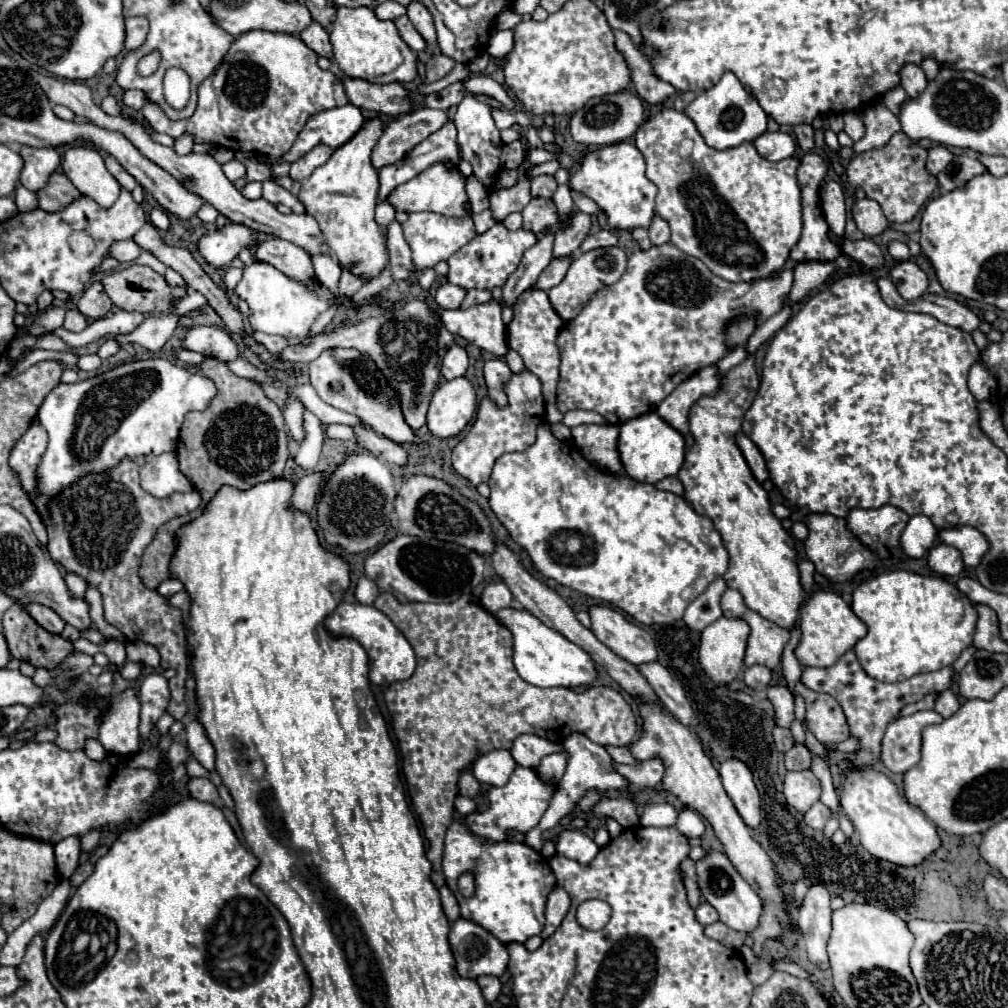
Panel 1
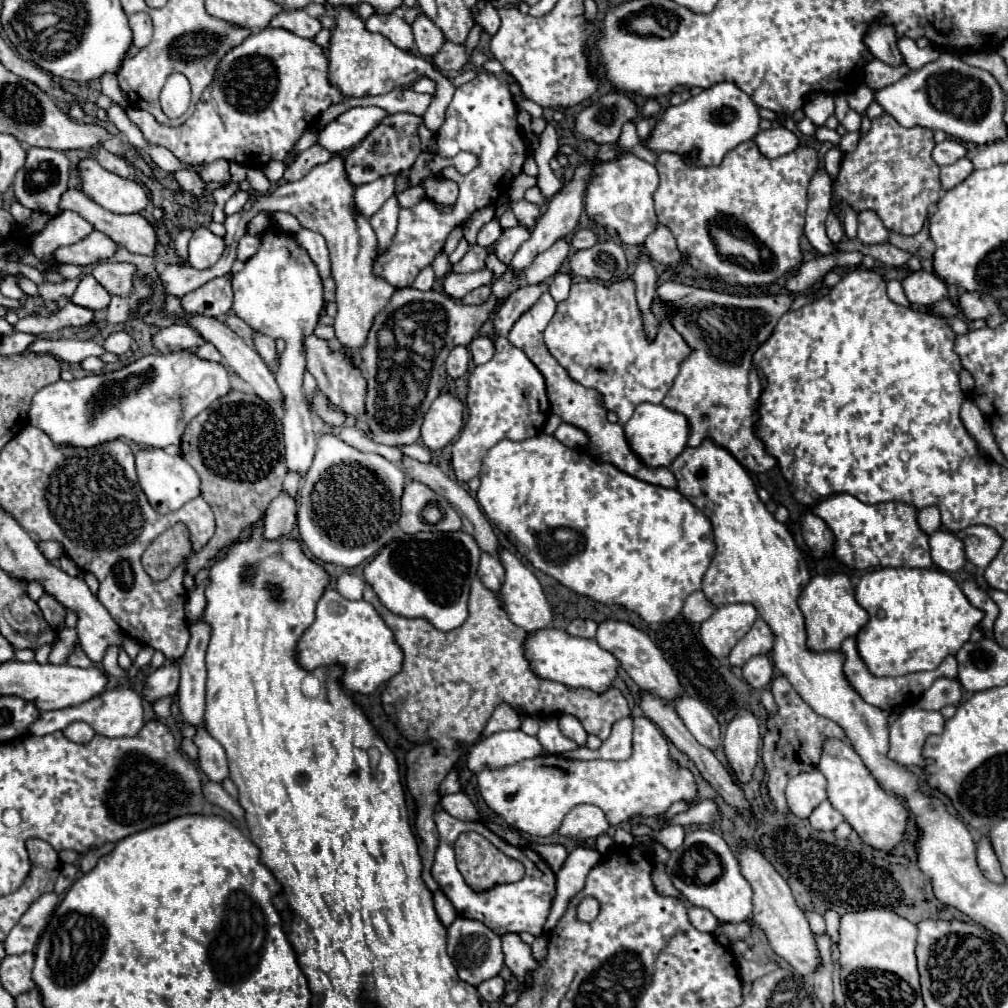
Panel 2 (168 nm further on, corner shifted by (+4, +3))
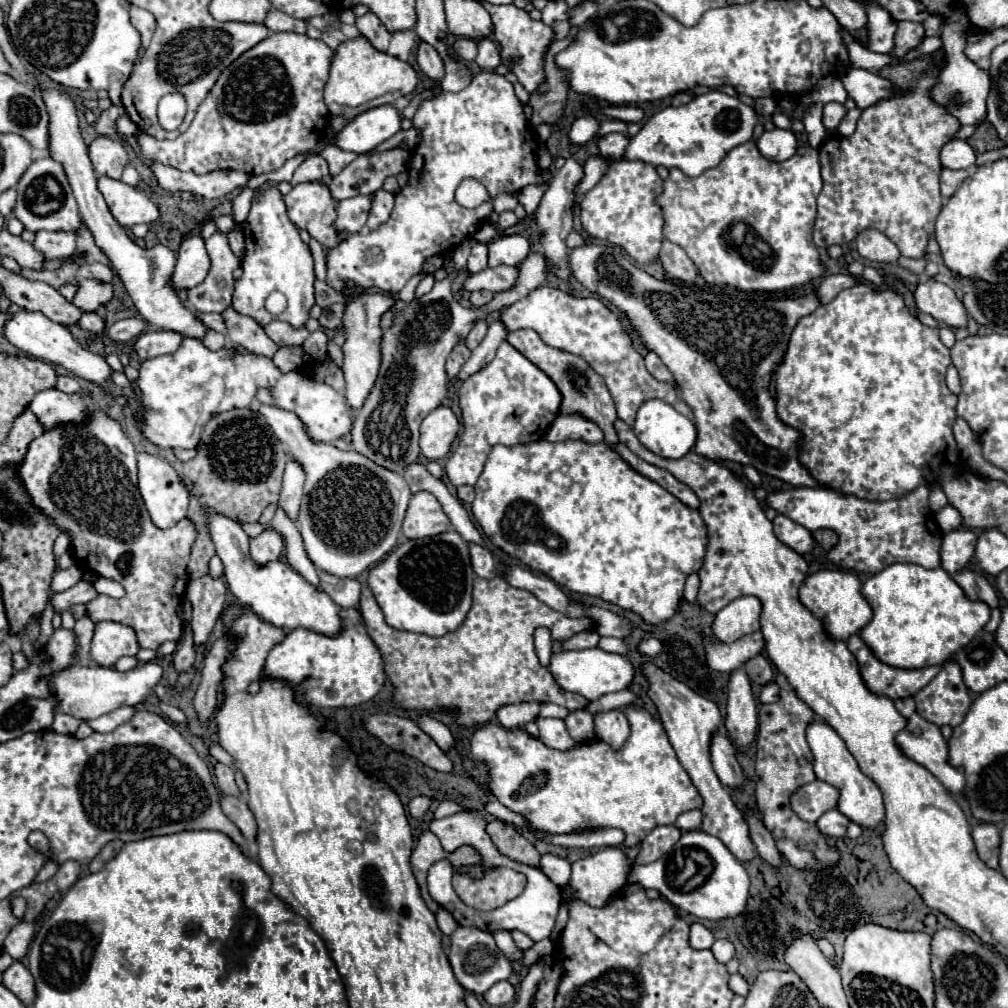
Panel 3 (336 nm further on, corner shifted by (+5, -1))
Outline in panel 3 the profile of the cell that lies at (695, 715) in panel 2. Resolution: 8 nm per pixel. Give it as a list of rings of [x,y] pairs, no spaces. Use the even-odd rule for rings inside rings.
[[[712,735],[710,739],[710,759],[714,765],[714,771],[722,785],[726,787],[742,787],[744,775],[736,761],[736,749],[732,741],[726,735]]]

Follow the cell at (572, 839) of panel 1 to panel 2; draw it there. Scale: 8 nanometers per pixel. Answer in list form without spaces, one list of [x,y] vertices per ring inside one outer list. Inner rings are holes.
[[[577,847],[575,851],[569,853],[563,869],[557,873],[557,897],[553,901],[551,913],[545,923],[545,933],[551,933],[563,913],[567,911],[569,901],[585,887],[587,873],[601,861],[601,855],[595,849],[589,847]]]

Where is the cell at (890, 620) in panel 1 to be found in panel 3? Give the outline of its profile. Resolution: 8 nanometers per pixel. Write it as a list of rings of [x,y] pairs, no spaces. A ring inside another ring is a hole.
[[[896,563],[872,575],[862,585],[862,595],[872,607],[872,621],[860,631],[862,641],[886,665],[898,669],[924,669],[940,665],[988,623],[990,607],[970,601],[944,569],[924,569]]]

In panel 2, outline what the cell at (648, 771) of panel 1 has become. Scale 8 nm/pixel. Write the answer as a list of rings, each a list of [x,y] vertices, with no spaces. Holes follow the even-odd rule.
[[[635,717],[633,755],[627,761],[579,761],[541,755],[499,769],[481,769],[477,783],[481,797],[495,815],[533,837],[557,833],[563,817],[581,803],[593,803],[603,809],[611,825],[635,817],[659,817],[677,801],[699,803],[695,775],[671,759],[665,735],[647,717]]]

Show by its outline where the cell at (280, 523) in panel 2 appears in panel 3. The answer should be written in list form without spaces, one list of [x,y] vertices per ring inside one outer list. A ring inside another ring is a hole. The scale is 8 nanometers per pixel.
[[[266,529],[250,541],[252,559],[260,565],[268,563],[268,561],[276,561],[282,555],[282,549],[284,549],[284,539],[274,529]]]

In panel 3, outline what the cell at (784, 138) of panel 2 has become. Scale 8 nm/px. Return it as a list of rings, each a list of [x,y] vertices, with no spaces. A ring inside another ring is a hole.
[[[784,129],[764,131],[756,143],[760,153],[770,161],[786,161],[796,153],[796,137],[792,131]]]

